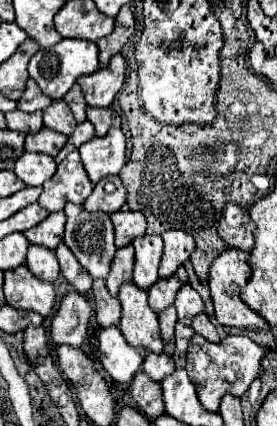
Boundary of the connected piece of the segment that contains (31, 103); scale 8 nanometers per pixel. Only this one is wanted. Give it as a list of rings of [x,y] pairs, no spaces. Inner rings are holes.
[[[30,78],[22,98],[18,100],[18,110],[22,110],[22,112],[36,112],[36,110],[48,108],[50,102],[52,100],[46,94],[42,94],[42,90],[38,90],[38,84]]]

